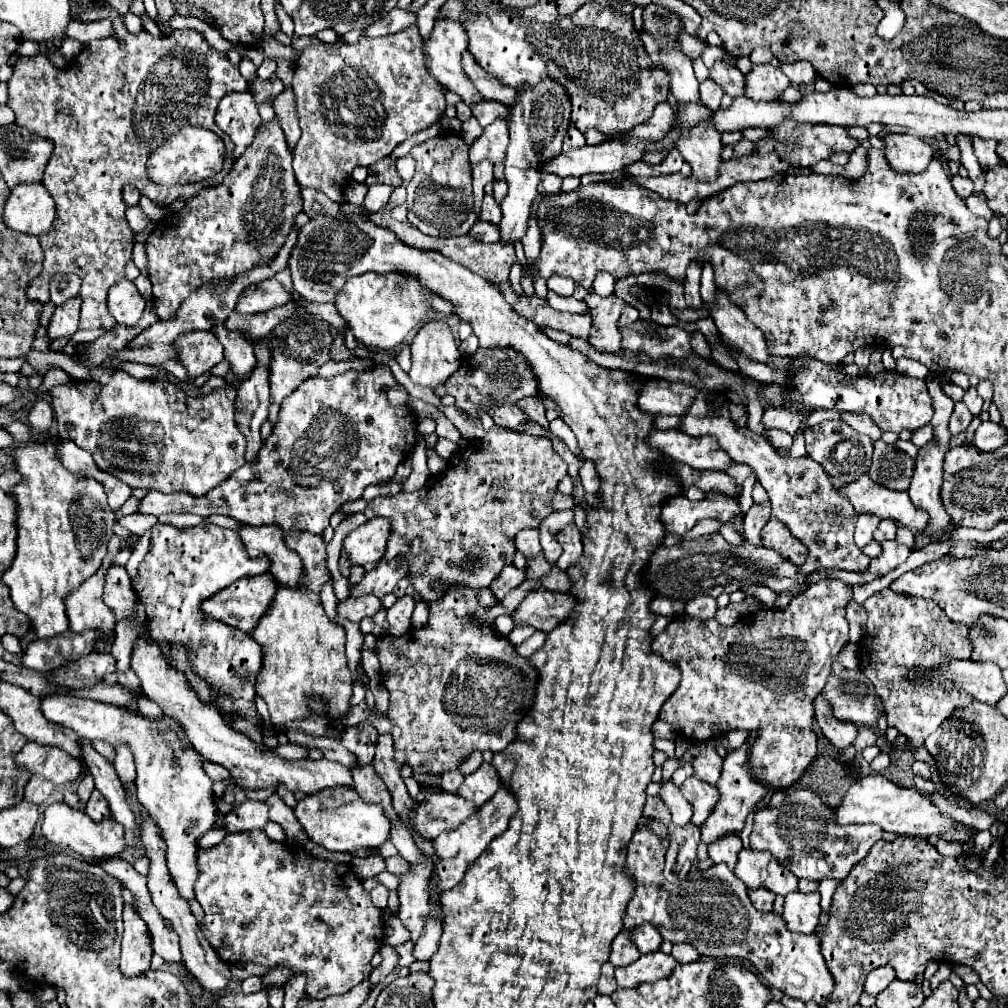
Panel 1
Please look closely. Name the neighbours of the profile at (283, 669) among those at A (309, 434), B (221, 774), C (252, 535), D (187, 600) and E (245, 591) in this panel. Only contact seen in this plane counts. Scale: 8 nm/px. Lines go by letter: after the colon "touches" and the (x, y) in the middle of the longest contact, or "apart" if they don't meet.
A: touches (303, 531)
B: apart
C: touches (301, 562)
D: touches (262, 659)
E: touches (267, 610)

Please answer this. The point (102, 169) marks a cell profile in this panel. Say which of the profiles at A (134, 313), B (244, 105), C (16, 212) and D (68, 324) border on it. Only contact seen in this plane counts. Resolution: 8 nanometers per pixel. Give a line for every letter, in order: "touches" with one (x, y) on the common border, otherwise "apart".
A: touches (106, 301)
B: touches (217, 123)
C: touches (55, 207)
D: touches (79, 311)

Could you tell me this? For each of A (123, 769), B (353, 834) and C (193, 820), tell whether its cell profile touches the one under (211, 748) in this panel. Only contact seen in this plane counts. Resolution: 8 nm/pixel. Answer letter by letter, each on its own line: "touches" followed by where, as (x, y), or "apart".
A: apart
B: touches (329, 787)
C: touches (184, 735)

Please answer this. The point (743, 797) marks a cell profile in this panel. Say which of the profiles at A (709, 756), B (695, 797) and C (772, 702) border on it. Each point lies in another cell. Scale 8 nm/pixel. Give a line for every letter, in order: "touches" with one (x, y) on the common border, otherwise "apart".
A: touches (720, 771)
B: touches (714, 804)
C: touches (750, 770)

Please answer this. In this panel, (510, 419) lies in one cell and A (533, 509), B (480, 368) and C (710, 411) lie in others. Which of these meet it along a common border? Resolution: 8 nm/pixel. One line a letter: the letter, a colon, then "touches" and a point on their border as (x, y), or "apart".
A: touches (503, 427)
B: touches (502, 405)
C: apart

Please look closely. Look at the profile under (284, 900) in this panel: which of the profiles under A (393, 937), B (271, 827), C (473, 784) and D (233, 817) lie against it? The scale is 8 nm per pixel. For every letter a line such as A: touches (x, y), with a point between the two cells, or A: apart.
A: touches (382, 932)
B: touches (272, 838)
C: apart
D: touches (244, 830)

